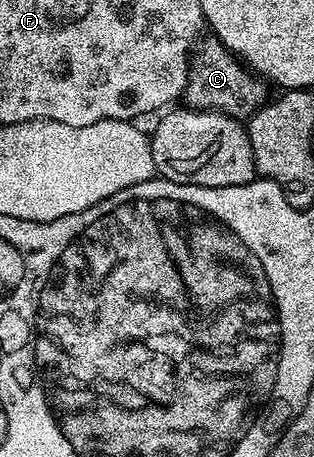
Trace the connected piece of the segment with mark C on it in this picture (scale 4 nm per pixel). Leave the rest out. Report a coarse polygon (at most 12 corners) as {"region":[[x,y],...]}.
{"region":[[220,41],[191,55],[186,104],[252,117],[268,86]]}

